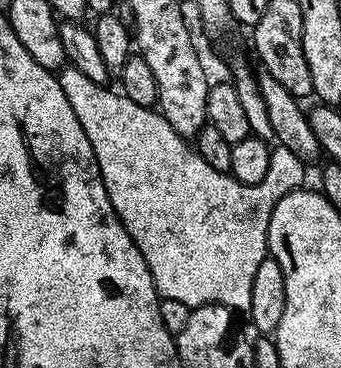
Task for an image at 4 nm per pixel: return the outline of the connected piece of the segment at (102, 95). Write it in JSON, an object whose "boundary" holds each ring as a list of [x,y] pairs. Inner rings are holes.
{"boundary":[[[70,67],[58,70],[57,76],[61,91],[65,91],[65,99],[69,99],[69,107],[73,107],[73,115],[77,115],[77,123],[81,123],[85,135],[89,135],[113,211],[141,251],[160,298],[186,307],[224,305],[236,314],[246,315],[249,295],[253,295],[253,275],[269,256],[267,232],[273,207],[277,207],[285,195],[304,188],[305,162],[293,155],[289,147],[276,144],[271,150],[265,179],[246,185],[230,173],[213,171],[213,167],[209,167],[189,144],[188,138],[177,135],[162,113],[154,108],[141,107],[141,103],[133,103],[133,99],[120,95],[107,85],[93,83],[93,79]]]}

